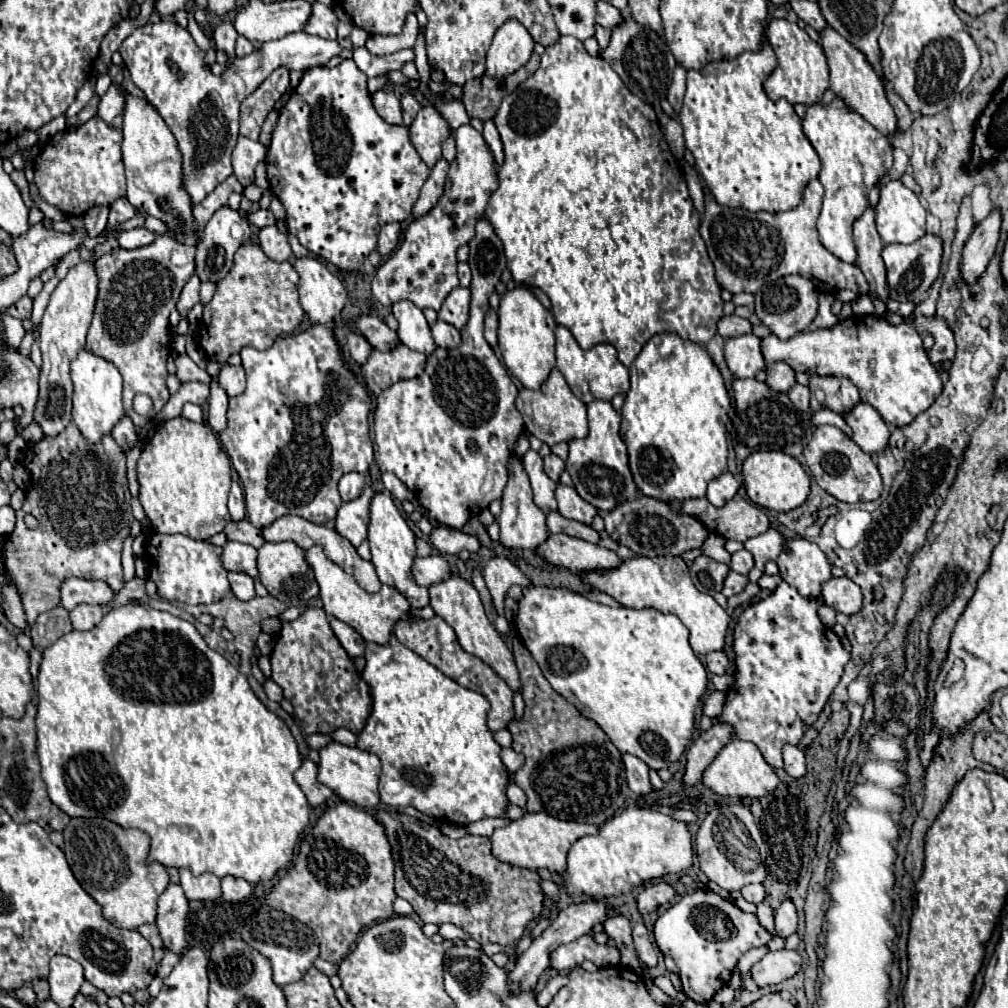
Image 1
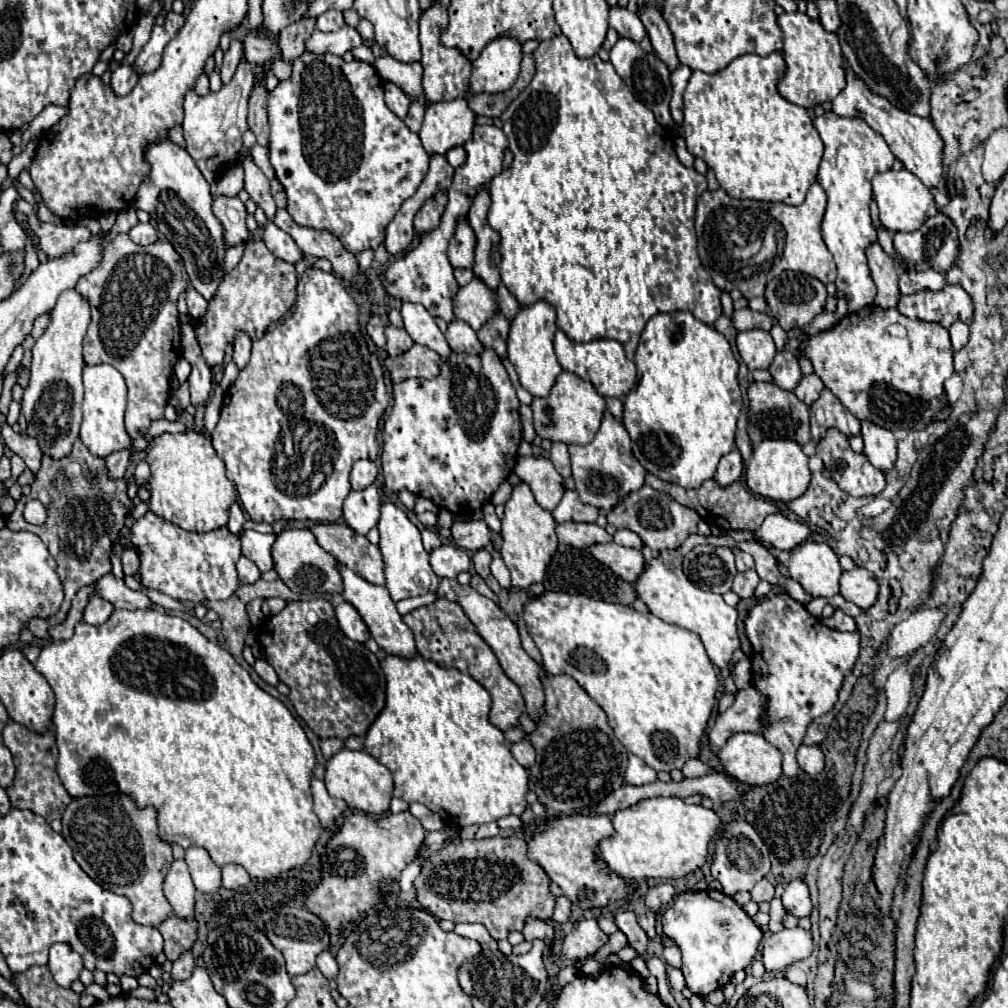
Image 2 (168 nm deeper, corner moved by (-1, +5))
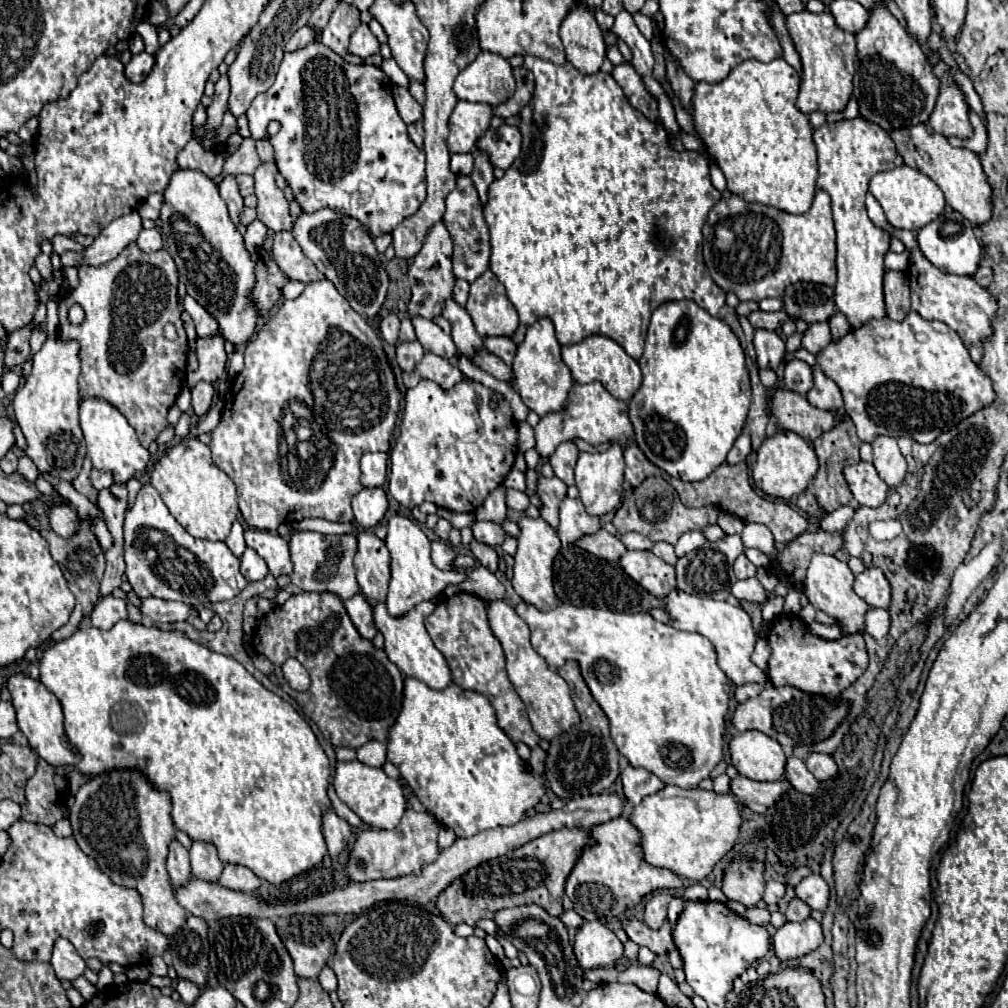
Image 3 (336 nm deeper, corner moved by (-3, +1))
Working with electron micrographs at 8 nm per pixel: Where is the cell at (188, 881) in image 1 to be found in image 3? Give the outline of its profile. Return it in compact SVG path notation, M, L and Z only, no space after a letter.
M194 841L190 847L192 875L200 877L200 881L218 881L224 863L216 855L216 847L212 843Z

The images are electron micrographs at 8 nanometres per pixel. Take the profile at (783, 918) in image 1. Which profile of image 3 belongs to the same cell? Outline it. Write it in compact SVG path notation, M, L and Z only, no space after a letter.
M808 875L796 885L796 897L802 899L810 909L824 911L828 905L828 885L820 875Z

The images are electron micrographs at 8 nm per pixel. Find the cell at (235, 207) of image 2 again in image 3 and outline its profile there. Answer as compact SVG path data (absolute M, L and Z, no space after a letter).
M226 177L220 183L220 197L222 197L222 201L228 207L228 215L232 217L232 223L238 227L240 225L240 213L242 213L244 203L242 203L242 197L238 193L238 185L236 185L236 179L234 177Z

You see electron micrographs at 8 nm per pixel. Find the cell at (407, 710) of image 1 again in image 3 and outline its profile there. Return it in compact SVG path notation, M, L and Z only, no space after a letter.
M404 677L402 709L394 725L388 729L386 747L386 759L400 769L402 777L408 781L426 811L432 813L440 825L454 829L458 837L472 837L498 825L516 825L546 793L544 779L526 769L526 763L518 757L514 743L496 725L494 707L488 697L462 689L454 683L438 691L414 677Z

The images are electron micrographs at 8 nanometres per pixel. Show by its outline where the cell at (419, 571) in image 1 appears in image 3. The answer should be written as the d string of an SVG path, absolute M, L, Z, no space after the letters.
M456 555L452 567L454 567L454 571L460 571L460 569L468 571L468 569L474 569L476 567L476 561L470 555Z

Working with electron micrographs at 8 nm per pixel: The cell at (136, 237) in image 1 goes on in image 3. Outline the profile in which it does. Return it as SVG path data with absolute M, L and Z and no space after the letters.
M142 229L136 243L144 253L152 253L152 251L162 249L162 237L160 237L158 229Z

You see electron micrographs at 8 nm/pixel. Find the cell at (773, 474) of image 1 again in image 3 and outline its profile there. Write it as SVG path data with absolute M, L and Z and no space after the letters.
M780 431L774 437L764 439L764 443L760 445L756 463L752 467L752 479L754 479L754 485L766 495L792 499L794 495L806 491L816 471L818 471L818 457L814 453L814 447L792 431Z

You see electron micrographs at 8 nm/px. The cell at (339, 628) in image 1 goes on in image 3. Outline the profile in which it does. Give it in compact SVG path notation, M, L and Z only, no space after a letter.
M356 593L354 597L350 597L350 599L344 601L344 607L346 607L352 623L356 625L358 633L360 633L364 639L368 639L368 641L374 639L376 627L374 627L374 623L372 623L372 607L370 607L370 603L364 599L364 595Z

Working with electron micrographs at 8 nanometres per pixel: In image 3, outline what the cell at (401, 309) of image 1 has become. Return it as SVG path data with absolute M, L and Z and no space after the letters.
M412 315L412 325L414 325L414 331L416 331L416 339L420 341L420 345L434 353L434 355L440 355L440 357L454 357L458 353L454 341L450 335L446 335L434 321L430 319L424 319L420 315Z

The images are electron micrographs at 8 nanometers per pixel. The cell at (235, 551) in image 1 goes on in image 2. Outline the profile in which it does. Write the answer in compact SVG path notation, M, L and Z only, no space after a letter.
M248 529L242 533L240 541L242 541L242 555L250 557L262 573L274 569L274 559L272 559L272 545L276 541L274 533L266 535Z

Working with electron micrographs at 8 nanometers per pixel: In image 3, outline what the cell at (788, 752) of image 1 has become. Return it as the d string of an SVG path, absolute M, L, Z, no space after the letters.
M810 753L808 759L806 759L806 765L808 765L808 771L810 771L818 781L830 779L830 777L838 771L834 759L832 759L830 755L824 755L824 753Z

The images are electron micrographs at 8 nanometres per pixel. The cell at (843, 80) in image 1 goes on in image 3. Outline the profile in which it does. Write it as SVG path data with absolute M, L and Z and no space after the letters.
M928 123L894 129L890 133L892 141L896 143L898 155L902 155L906 165L912 165L912 169L920 169L920 173L928 175L944 193L946 203L962 213L966 219L970 219L974 225L982 225L990 219L990 185L984 177L980 159L974 151L952 147L946 137L940 137Z

